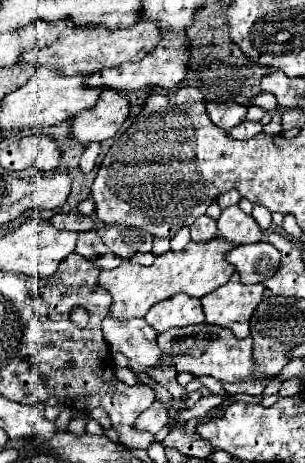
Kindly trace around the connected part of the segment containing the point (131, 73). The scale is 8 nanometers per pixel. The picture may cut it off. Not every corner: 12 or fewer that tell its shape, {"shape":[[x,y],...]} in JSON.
{"shape":[[186,37],[162,39],[138,63],[84,79],[86,87],[174,89],[186,75]]}

